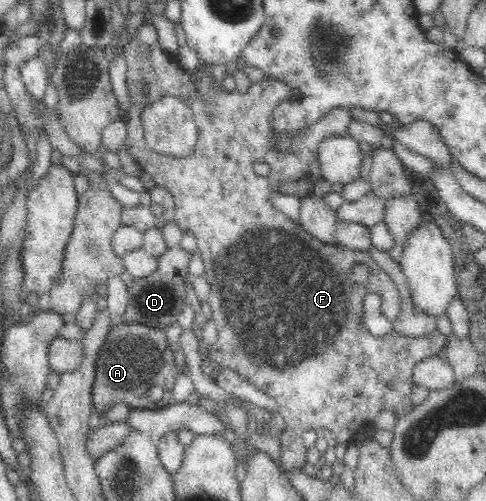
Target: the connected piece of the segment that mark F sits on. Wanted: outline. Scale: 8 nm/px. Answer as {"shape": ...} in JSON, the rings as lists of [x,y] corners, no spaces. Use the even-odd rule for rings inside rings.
{"shape":[[[139,24],[134,26],[131,37],[132,43],[144,43],[144,46],[150,48],[149,57],[145,63],[139,65],[127,65],[126,74],[126,87],[130,96],[130,107],[129,107],[129,119],[126,123],[127,127],[127,138],[125,139],[126,151],[130,154],[130,157],[140,165],[143,171],[148,173],[152,177],[156,186],[162,186],[166,188],[172,195],[175,205],[174,221],[178,226],[186,233],[192,232],[197,240],[197,248],[201,254],[202,260],[205,266],[205,277],[208,281],[210,288],[209,305],[211,307],[211,320],[214,321],[218,332],[217,340],[214,345],[209,349],[209,357],[212,357],[212,361],[217,367],[230,369],[236,372],[244,381],[247,381],[250,385],[254,386],[256,390],[272,397],[279,405],[278,413],[283,416],[286,423],[285,430],[280,431],[280,466],[288,471],[301,471],[302,466],[306,459],[307,448],[304,446],[302,435],[306,431],[323,431],[329,429],[332,433],[333,439],[340,445],[348,445],[352,439],[352,435],[362,429],[362,427],[368,425],[368,423],[374,421],[375,417],[386,410],[394,410],[398,417],[402,417],[412,411],[415,406],[412,404],[411,391],[416,385],[413,381],[413,369],[423,360],[430,355],[436,355],[446,343],[446,336],[440,333],[437,329],[432,334],[424,337],[404,337],[403,335],[388,335],[384,337],[374,337],[364,325],[364,307],[363,302],[368,293],[378,293],[382,297],[382,312],[387,319],[394,321],[397,315],[400,313],[400,291],[394,286],[394,282],[386,276],[386,273],[382,272],[378,268],[378,264],[372,260],[370,251],[352,251],[346,250],[344,247],[337,246],[334,243],[324,244],[322,241],[315,239],[310,233],[306,232],[306,229],[302,228],[299,222],[294,222],[288,218],[285,213],[282,213],[279,209],[276,209],[270,203],[270,194],[273,194],[275,187],[279,186],[282,182],[288,180],[297,180],[298,178],[309,178],[310,163],[317,158],[318,146],[322,143],[323,139],[334,137],[334,136],[348,136],[348,127],[350,127],[350,121],[352,121],[351,110],[332,110],[328,115],[325,115],[323,119],[318,122],[313,129],[304,129],[302,132],[296,133],[295,137],[291,139],[291,150],[284,152],[284,150],[276,150],[274,148],[274,138],[272,138],[272,113],[276,107],[280,106],[285,99],[291,94],[291,89],[283,82],[277,79],[266,78],[260,82],[252,83],[248,91],[245,94],[236,92],[226,92],[221,88],[221,84],[216,82],[211,75],[203,71],[196,71],[196,73],[188,73],[184,71],[174,60],[172,54],[162,49],[158,42],[158,34],[154,24]],[[195,78],[198,78],[198,85],[194,84]],[[167,96],[177,97],[181,99],[188,107],[190,107],[193,113],[193,118],[197,123],[197,140],[194,145],[194,149],[190,155],[186,157],[166,157],[160,155],[155,151],[152,151],[146,143],[145,136],[143,135],[143,125],[139,118],[142,108],[150,105],[153,101]],[[258,161],[263,161],[266,165],[269,165],[269,171],[266,176],[256,174],[254,171],[254,165]],[[367,264],[370,270],[371,277],[373,280],[367,284],[361,286],[355,280],[349,277],[351,268],[353,265]]]}

